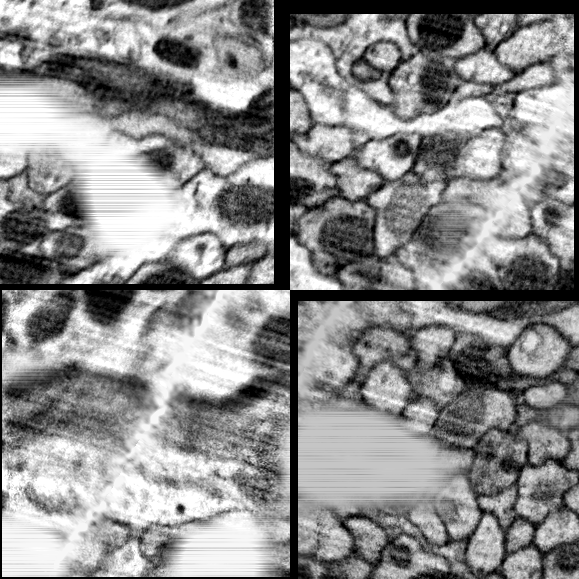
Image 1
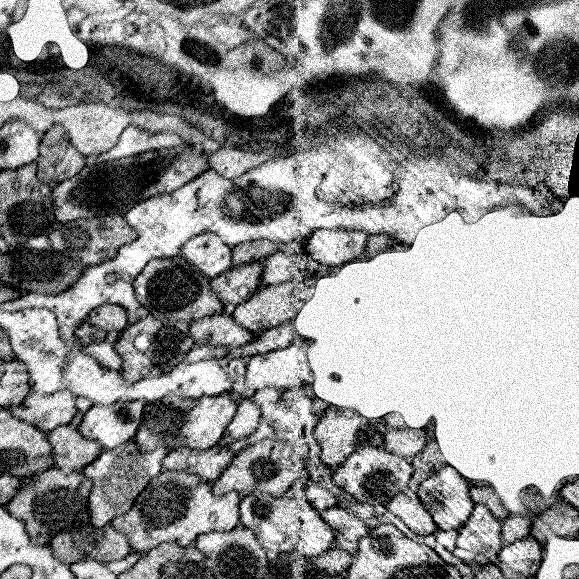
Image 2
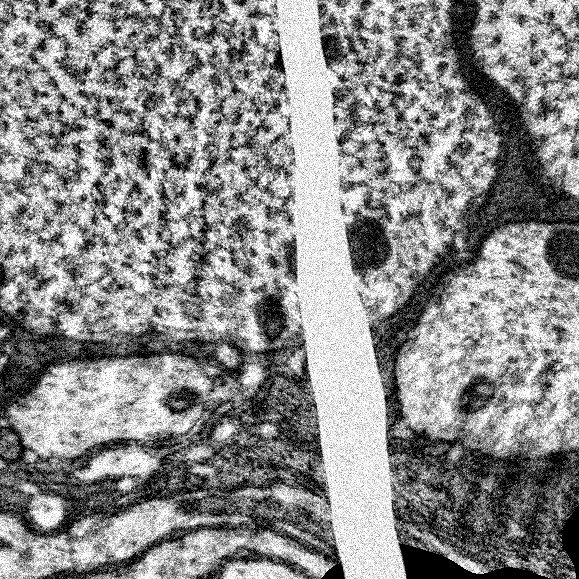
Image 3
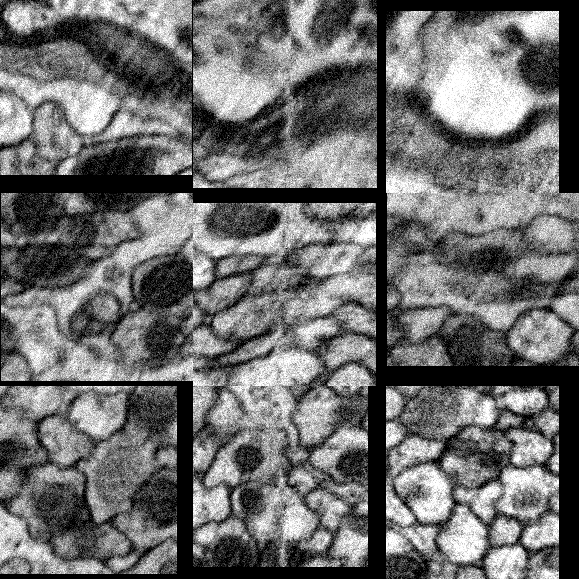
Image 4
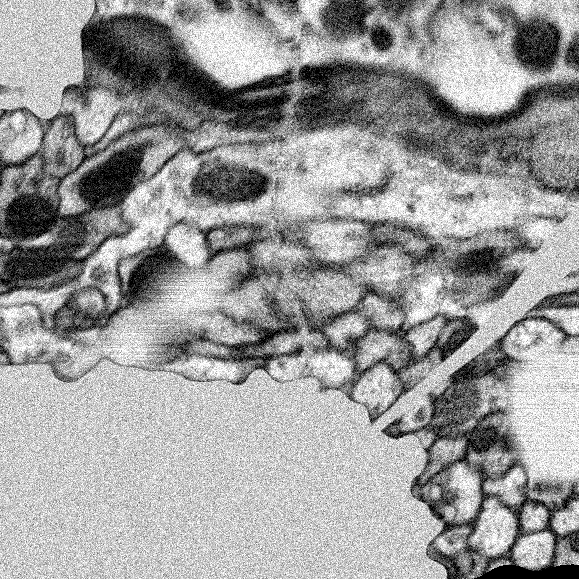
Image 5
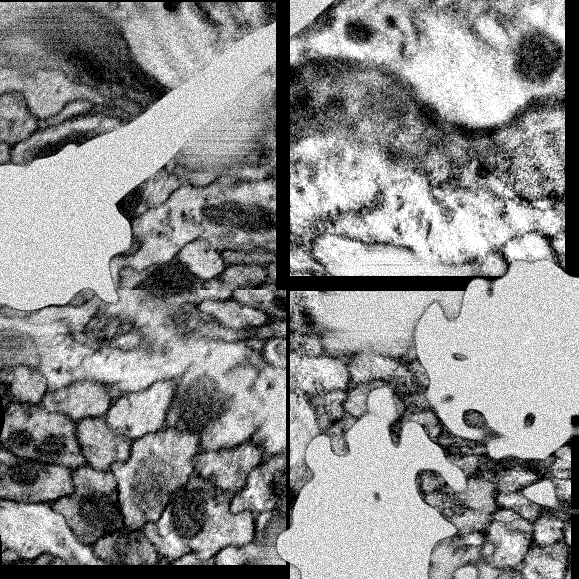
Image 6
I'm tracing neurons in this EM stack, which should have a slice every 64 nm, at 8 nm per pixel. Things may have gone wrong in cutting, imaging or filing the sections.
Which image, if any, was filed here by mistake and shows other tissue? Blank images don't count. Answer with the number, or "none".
3

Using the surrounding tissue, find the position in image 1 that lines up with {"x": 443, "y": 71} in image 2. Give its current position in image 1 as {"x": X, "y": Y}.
{"x": 146, "y": 366}

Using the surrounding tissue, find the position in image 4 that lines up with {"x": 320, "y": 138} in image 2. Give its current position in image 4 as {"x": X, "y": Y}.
{"x": 312, "y": 136}

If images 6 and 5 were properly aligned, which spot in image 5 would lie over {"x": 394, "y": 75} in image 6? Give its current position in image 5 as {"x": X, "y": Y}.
{"x": 412, "y": 79}

